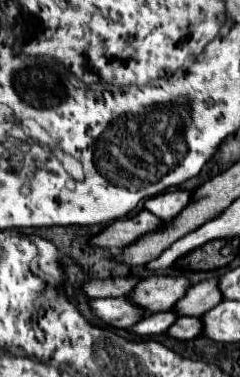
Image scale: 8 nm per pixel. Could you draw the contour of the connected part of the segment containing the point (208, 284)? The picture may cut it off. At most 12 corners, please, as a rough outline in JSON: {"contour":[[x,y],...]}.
{"contour":[[219,276],[193,284],[175,304],[179,316],[197,316],[223,302]]}

